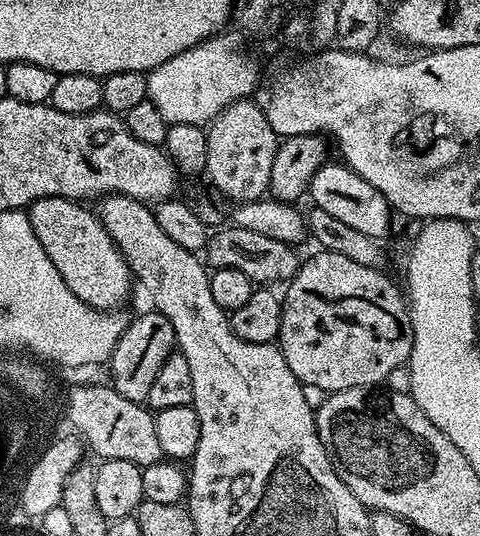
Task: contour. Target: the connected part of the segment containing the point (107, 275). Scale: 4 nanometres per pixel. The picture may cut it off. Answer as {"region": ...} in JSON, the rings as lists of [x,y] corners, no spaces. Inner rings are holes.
{"region":[[[44,197],[28,206],[27,212],[35,239],[43,243],[47,259],[55,263],[55,271],[59,271],[70,291],[91,307],[113,311],[128,299],[129,288],[134,288],[135,278],[125,256],[111,235],[107,235],[100,216],[83,206],[81,201],[70,201],[68,197]]]}

